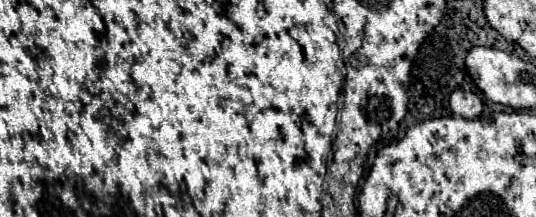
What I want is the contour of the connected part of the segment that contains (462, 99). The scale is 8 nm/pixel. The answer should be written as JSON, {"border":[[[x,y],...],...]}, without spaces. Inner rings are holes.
{"border":[[[456,89],[450,95],[450,109],[466,119],[474,119],[482,113],[482,101],[476,93],[472,91],[464,91],[464,89]]]}

